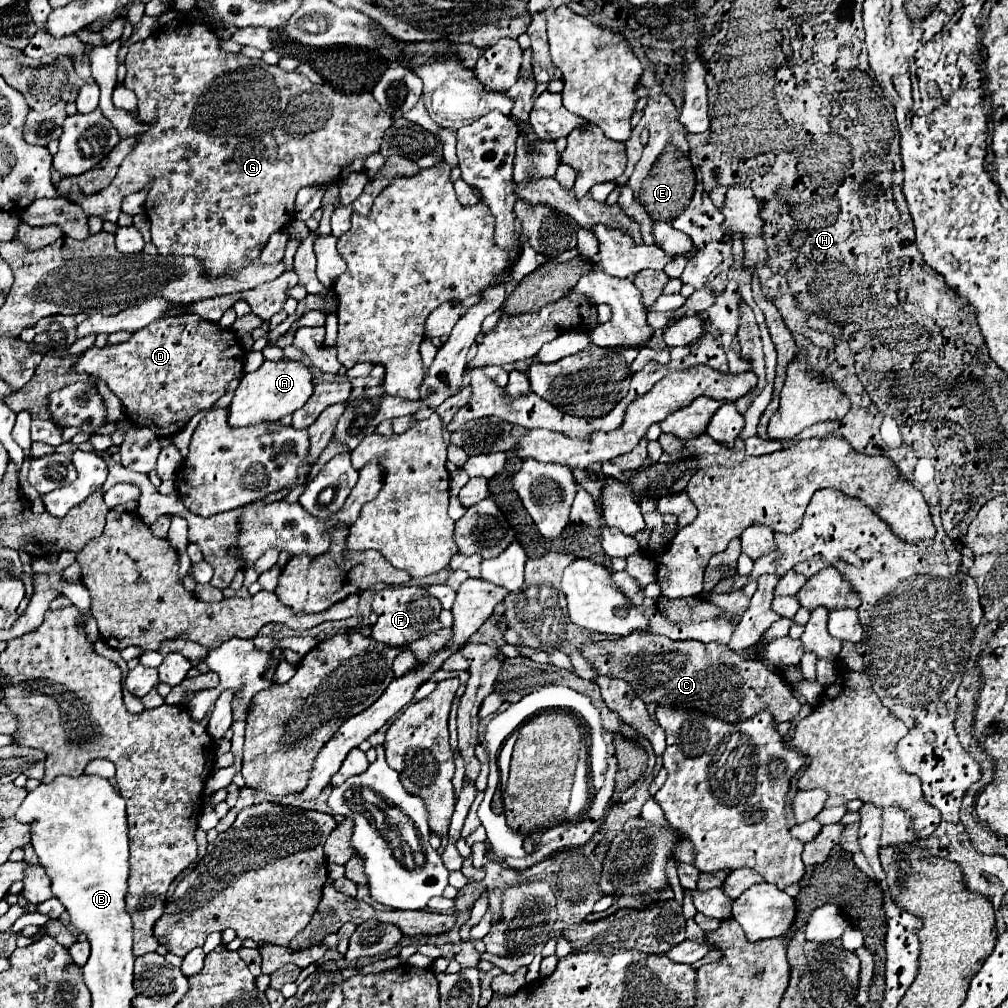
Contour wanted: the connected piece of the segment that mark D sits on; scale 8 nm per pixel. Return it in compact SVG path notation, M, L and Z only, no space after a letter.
M187 313L181 317L169 317L151 323L149 327L135 331L131 339L125 343L109 345L103 349L91 347L77 357L77 361L71 365L69 371L89 373L105 381L107 387L121 399L127 417L135 425L149 427L151 431L157 433L157 437L171 437L177 431L181 431L197 411L209 409L225 393L229 381L241 373L243 363L245 363L245 353L241 361L241 345L231 331L221 329L217 323L205 321L195 313Z

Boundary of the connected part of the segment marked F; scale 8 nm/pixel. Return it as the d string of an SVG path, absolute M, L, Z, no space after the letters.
M387 587L375 593L373 613L377 615L377 623L371 627L371 639L377 643L385 643L389 647L407 647L409 643L435 633L441 627L439 613L441 603L437 597L431 597L425 587Z

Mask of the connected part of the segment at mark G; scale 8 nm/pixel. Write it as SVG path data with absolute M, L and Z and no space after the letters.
M185 23L185 25L179 25L177 29L155 31L147 39L137 41L129 47L127 57L125 57L125 65L127 65L127 77L125 77L123 85L127 89L135 91L135 95L139 99L139 105L137 105L139 119L143 123L151 123L151 129L147 129L145 133L139 135L137 147L123 159L115 179L105 189L101 189L99 193L93 193L93 195L85 195L77 185L73 185L67 199L77 203L85 211L85 215L97 215L105 221L116 223L121 213L121 201L124 197L143 190L149 181L153 181L153 185L149 189L149 195L147 195L147 201L145 201L145 213L151 221L153 245L157 247L159 255L173 255L173 257L193 255L195 259L201 261L203 275L211 277L211 279L239 275L239 271L243 267L247 267L253 259L259 257L259 253L261 253L263 245L267 243L269 235L275 233L275 231L285 229L293 221L293 217L295 217L295 195L301 187L309 187L309 185L323 187L327 183L333 183L335 179L345 179L353 171L363 171L365 159L369 155L379 153L383 133L393 123L391 115L387 111L381 111L379 103L373 99L371 93L345 95L345 93L333 91L325 83L315 85L307 77L299 75L297 71L283 71L281 67L267 65L261 59L249 59L249 57L243 57L239 53L221 51L221 49L217 49L217 35L205 25Z

